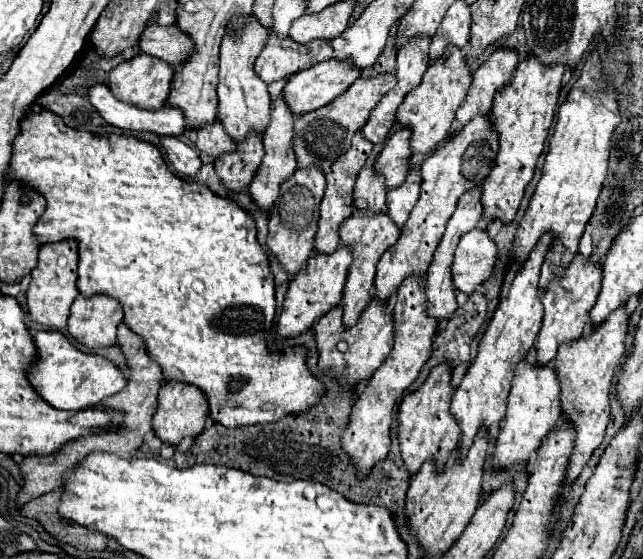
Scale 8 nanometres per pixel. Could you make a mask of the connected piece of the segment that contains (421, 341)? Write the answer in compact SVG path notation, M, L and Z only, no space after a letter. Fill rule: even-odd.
M414 273L402 281L398 289L398 303L394 307L394 319L394 347L356 399L350 413L350 425L342 435L342 447L354 459L360 475L366 475L378 461L386 459L390 449L390 425L394 419L394 409L404 397L404 391L416 381L422 365L430 359L432 353L432 341L438 331L438 321L436 317L428 315L426 275L422 277L420 273Z

